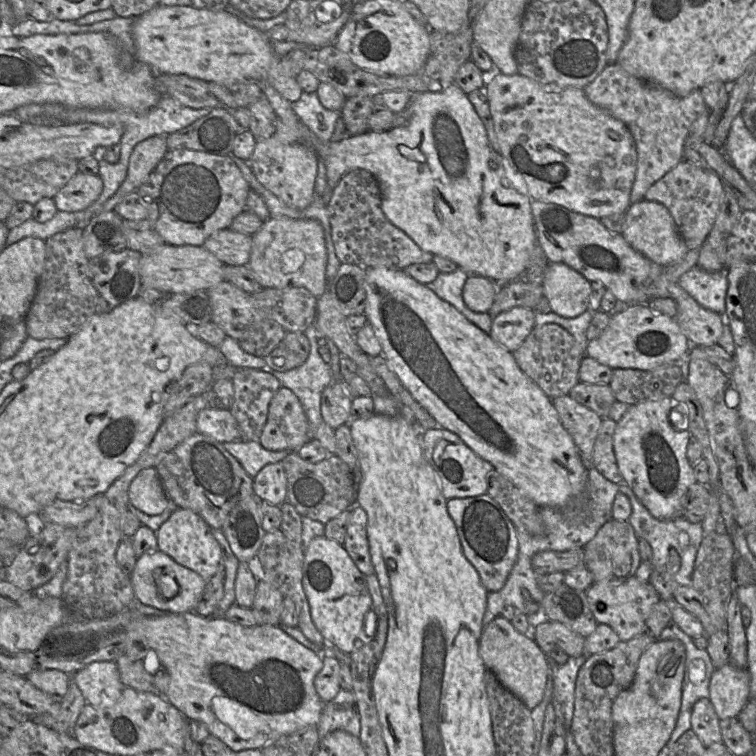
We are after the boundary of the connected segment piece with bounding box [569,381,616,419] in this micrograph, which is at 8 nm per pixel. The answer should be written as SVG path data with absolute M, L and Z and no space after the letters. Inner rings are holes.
M581 381L570 390L569 396L602 419L608 418L610 408L616 401L608 384L587 384Z

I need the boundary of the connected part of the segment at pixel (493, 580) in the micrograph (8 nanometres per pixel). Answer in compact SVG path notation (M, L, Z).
M487 493L448 499L447 510L455 524L463 554L477 570L483 586L488 592L501 590L518 555L517 530L514 524Z

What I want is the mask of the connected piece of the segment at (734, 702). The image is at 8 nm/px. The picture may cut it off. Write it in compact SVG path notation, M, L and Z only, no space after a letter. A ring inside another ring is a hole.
M728 663L715 669L709 684L709 700L720 720L737 718L749 700L750 674Z

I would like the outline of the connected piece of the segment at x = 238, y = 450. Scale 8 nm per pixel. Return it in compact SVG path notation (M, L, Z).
M237 440L223 443L223 445L252 478L256 477L266 465L281 462L290 453L290 451L286 450L267 450L259 441Z

